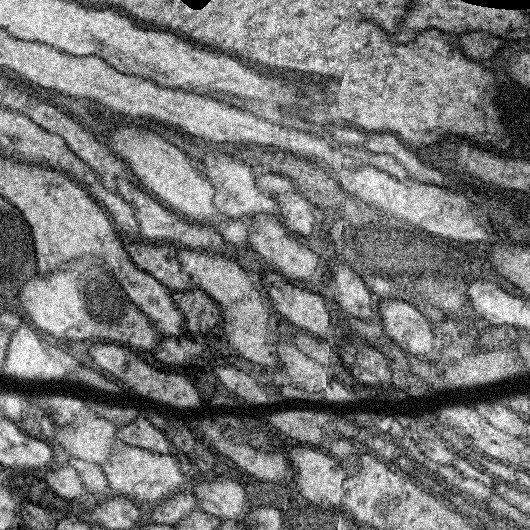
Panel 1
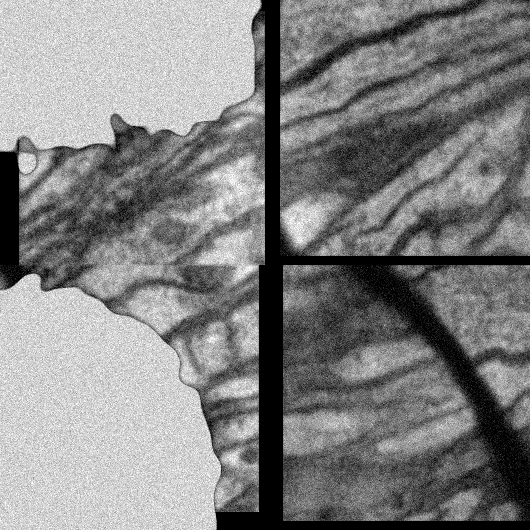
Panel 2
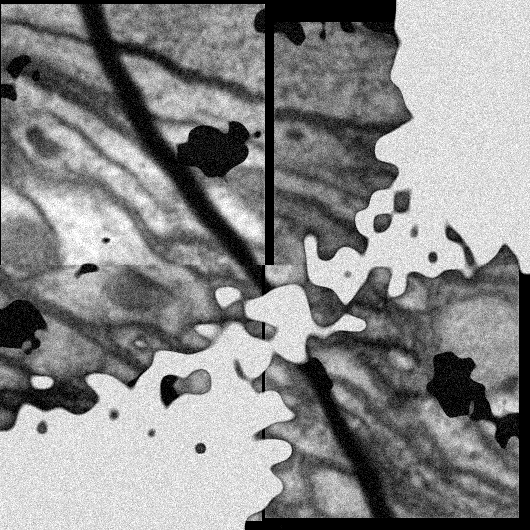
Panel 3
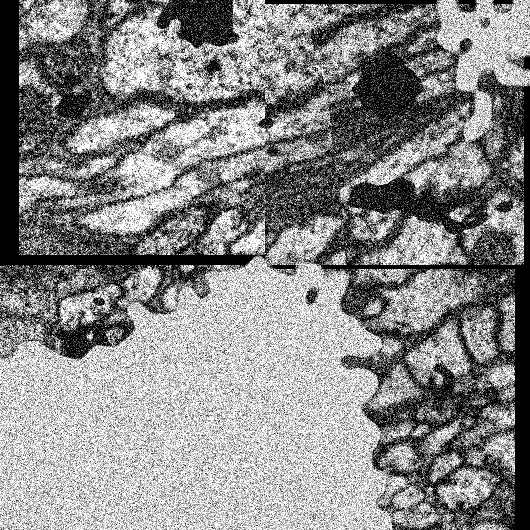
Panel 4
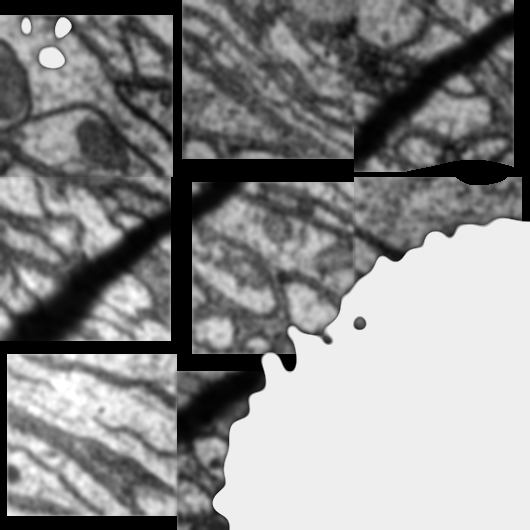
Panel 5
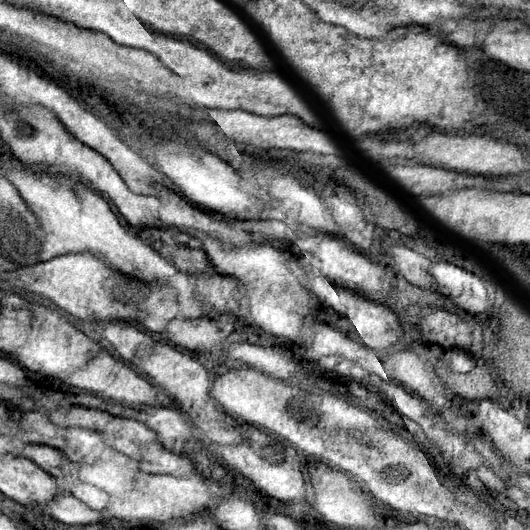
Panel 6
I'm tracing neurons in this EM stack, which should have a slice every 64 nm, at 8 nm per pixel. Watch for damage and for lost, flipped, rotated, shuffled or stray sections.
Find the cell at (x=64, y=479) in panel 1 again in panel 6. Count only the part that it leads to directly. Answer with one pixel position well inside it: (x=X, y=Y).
(x=67, y=510)

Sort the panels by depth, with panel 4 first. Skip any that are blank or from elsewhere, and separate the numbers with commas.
4, 2, 6, 3, 5, 1

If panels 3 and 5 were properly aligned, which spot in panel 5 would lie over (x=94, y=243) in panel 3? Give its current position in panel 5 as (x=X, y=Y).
(x=67, y=87)

